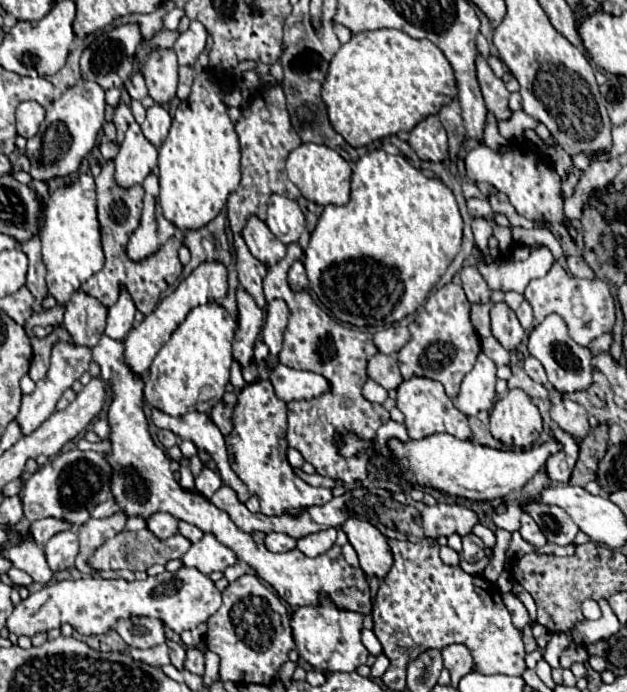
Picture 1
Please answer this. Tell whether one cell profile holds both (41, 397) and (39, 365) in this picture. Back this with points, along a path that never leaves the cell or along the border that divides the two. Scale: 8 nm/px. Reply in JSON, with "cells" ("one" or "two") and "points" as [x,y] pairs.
{"cells":"two","points":[[36,383],[46,376],[50,365],[52,344],[59,339],[71,343]]}

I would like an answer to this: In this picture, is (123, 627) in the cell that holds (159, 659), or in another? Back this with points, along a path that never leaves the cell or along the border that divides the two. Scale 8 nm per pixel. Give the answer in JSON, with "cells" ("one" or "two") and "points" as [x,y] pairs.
{"cells":"two","points":[[129,647],[145,650],[148,648],[159,646],[163,643],[167,643]]}

